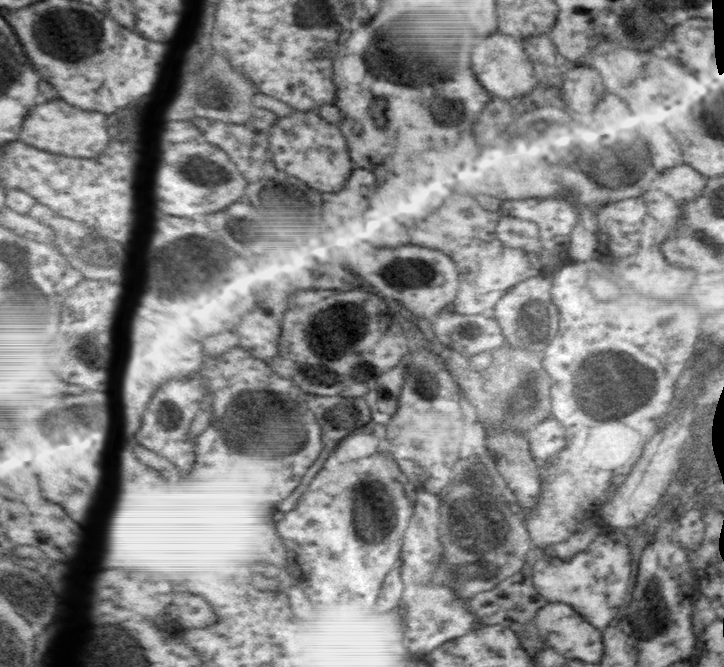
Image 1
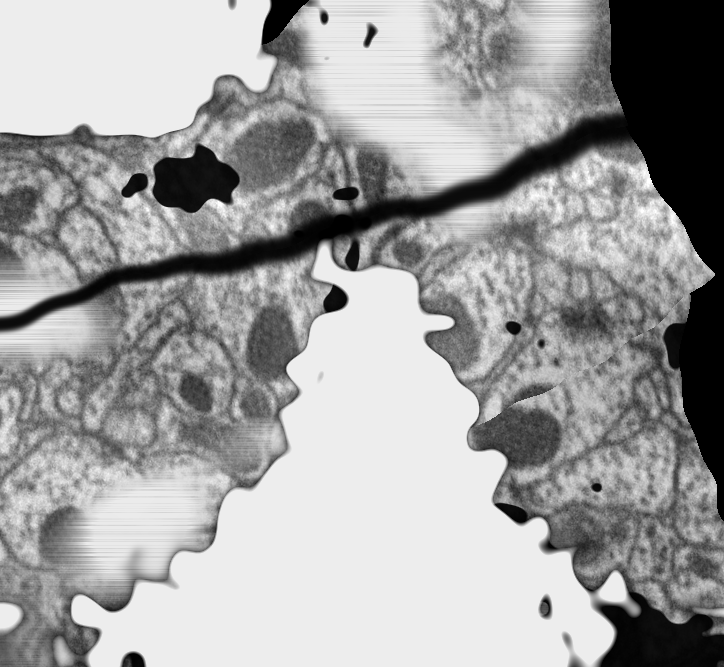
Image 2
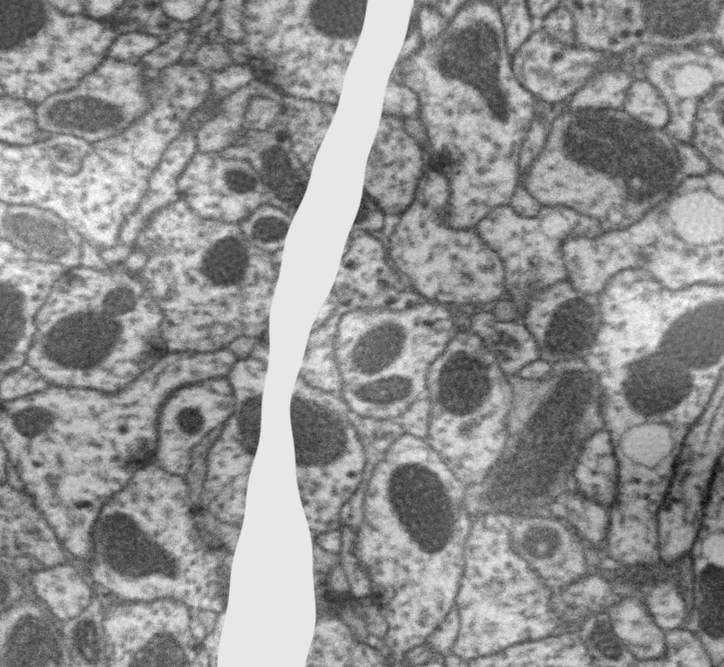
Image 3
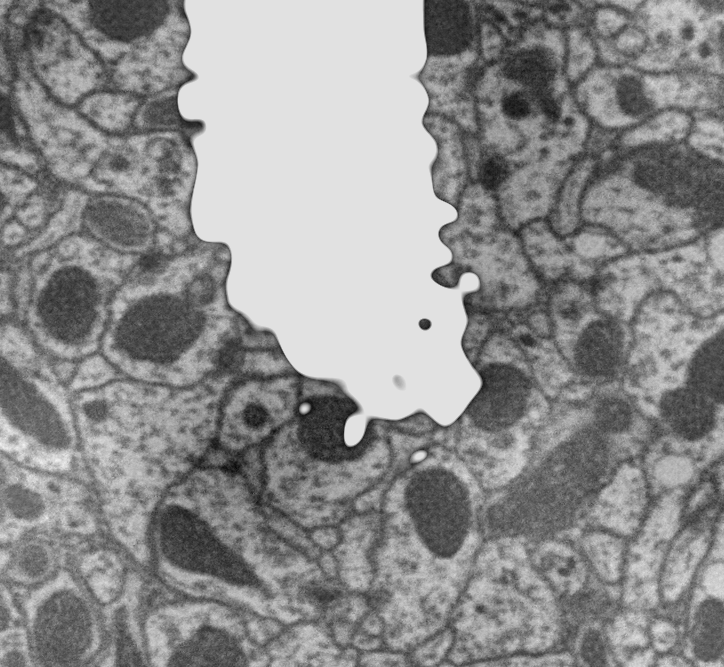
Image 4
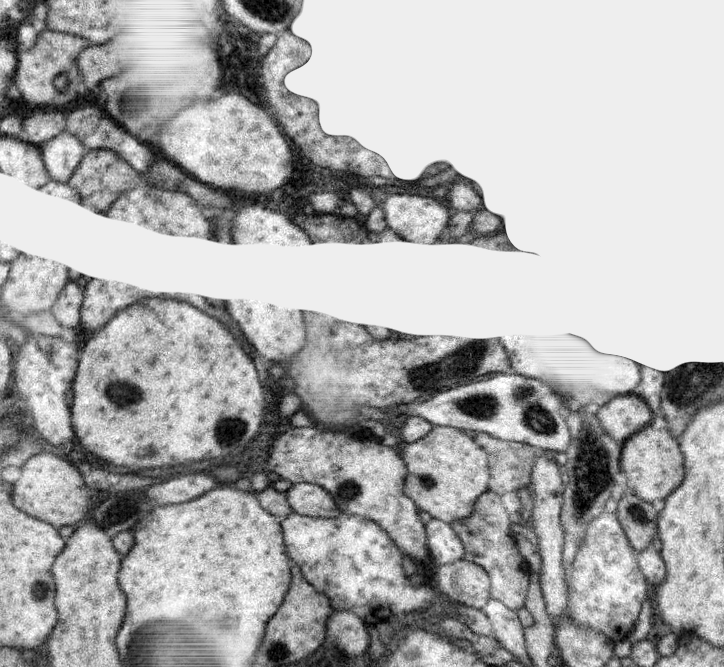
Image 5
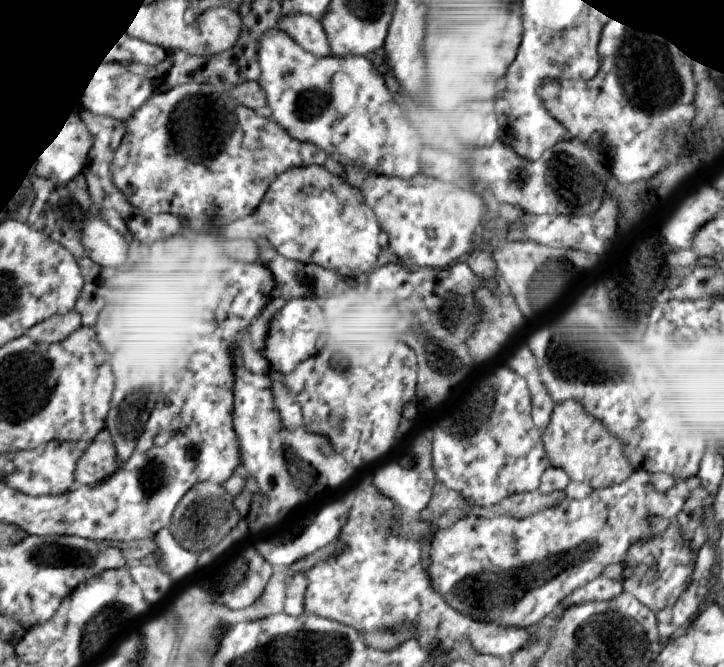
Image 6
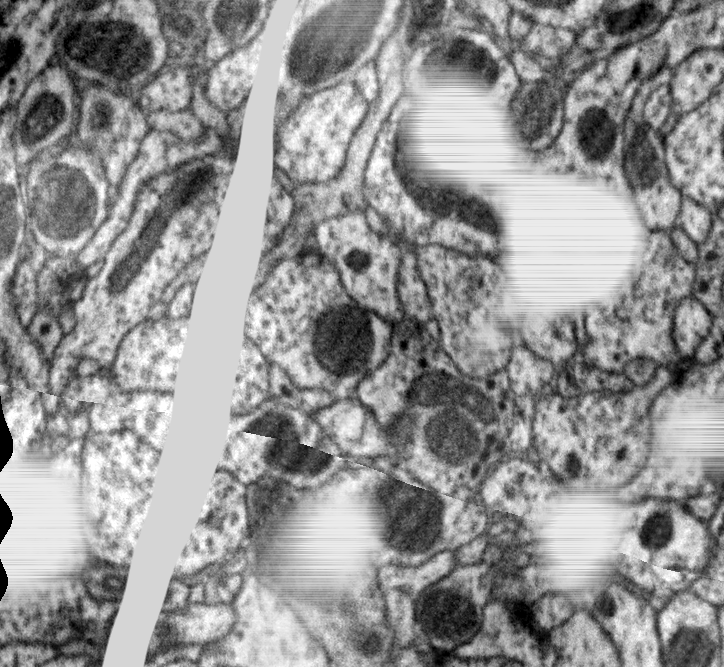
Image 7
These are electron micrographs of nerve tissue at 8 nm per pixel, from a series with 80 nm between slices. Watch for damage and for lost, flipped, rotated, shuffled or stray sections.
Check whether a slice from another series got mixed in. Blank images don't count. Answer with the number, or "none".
5

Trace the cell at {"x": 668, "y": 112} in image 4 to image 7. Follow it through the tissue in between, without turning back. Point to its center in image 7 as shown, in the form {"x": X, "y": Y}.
{"x": 630, "y": 623}

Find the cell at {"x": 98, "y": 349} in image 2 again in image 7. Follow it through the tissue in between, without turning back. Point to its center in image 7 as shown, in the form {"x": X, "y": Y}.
{"x": 658, "y": 204}

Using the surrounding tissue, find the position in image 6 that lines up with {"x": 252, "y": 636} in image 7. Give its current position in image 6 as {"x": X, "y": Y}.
{"x": 704, "y": 204}

